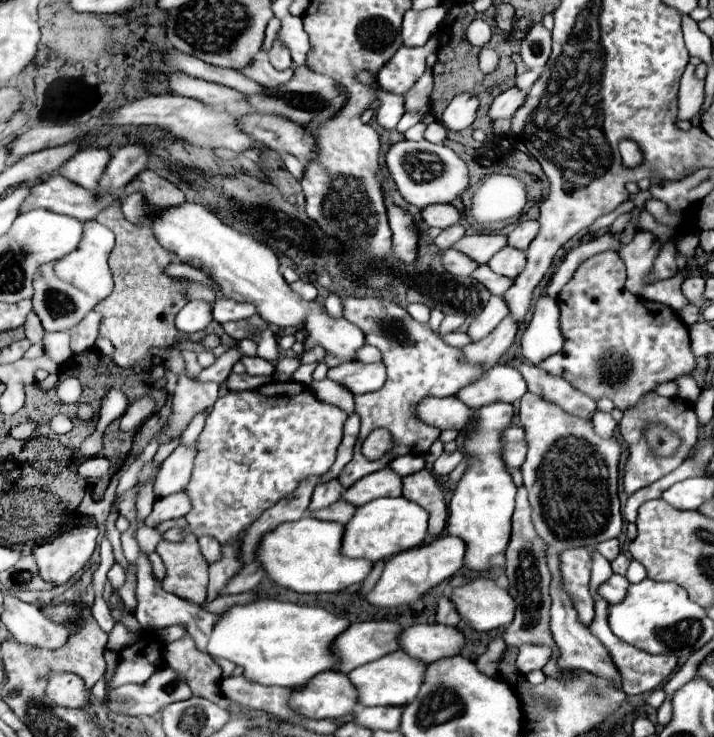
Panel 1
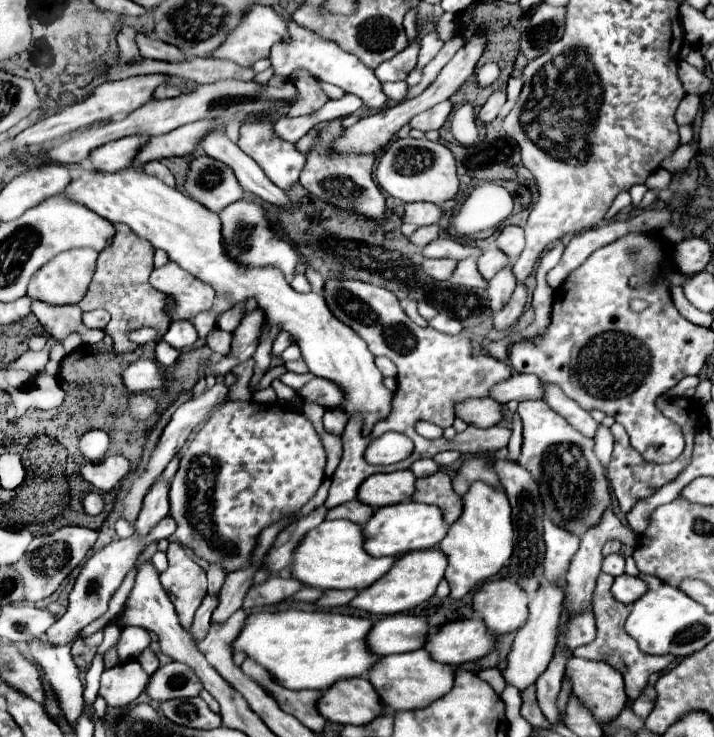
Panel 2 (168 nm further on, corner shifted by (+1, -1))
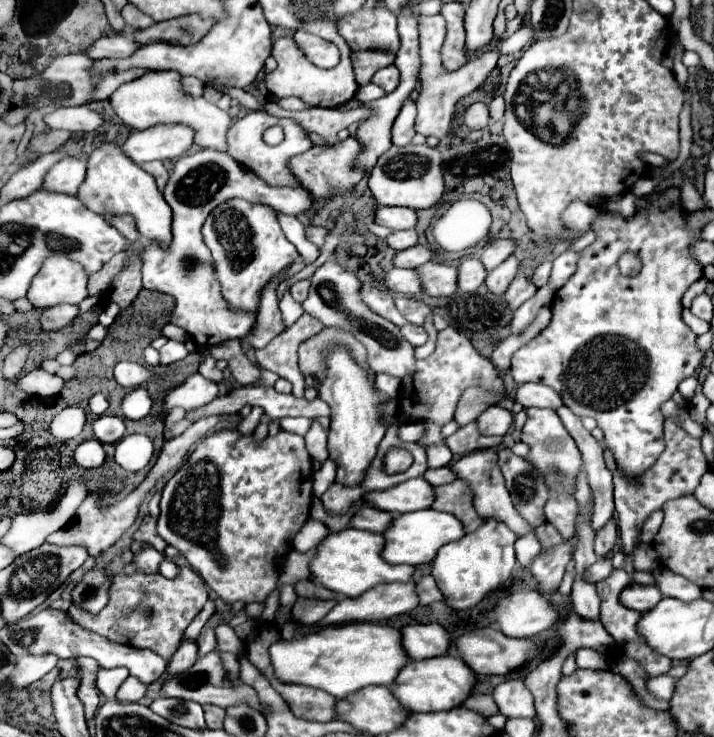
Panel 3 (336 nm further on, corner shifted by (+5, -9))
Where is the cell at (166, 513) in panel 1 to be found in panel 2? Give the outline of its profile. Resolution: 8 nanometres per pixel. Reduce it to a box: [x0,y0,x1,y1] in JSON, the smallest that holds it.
[46,516,176,646]

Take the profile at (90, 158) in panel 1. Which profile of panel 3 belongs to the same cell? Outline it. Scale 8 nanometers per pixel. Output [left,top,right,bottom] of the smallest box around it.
[122,124,192,164]

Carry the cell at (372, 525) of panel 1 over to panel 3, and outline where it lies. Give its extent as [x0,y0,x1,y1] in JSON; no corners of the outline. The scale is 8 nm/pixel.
[380,508,464,566]

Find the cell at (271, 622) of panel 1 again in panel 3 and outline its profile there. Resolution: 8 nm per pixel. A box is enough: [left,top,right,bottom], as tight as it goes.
[268,622,408,698]

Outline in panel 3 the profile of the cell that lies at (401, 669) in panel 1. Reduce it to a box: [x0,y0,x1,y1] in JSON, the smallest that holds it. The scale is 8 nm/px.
[388,656,476,712]

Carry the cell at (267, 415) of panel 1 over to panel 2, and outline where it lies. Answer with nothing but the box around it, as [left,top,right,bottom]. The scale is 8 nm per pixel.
[168,402,326,572]

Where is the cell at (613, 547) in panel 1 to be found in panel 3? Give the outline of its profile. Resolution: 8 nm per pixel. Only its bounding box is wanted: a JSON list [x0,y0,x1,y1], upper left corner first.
[594,520,618,558]

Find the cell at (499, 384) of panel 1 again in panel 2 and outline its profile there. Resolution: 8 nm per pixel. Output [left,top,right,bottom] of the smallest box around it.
[490,374,544,404]

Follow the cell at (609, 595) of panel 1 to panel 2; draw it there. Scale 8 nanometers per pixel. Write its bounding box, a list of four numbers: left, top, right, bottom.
[612,574,646,604]

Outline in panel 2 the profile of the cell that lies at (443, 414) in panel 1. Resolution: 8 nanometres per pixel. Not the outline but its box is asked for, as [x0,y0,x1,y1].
[456,398,502,428]

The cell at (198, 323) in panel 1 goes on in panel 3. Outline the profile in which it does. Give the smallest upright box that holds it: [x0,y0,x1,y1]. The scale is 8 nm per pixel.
[160,340,188,364]

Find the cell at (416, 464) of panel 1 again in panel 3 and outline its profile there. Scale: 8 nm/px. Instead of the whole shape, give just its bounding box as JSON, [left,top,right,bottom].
[422,468,452,486]

